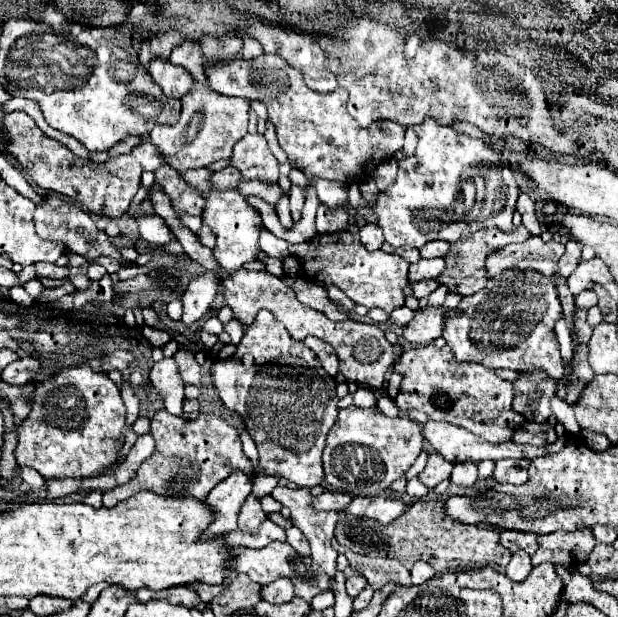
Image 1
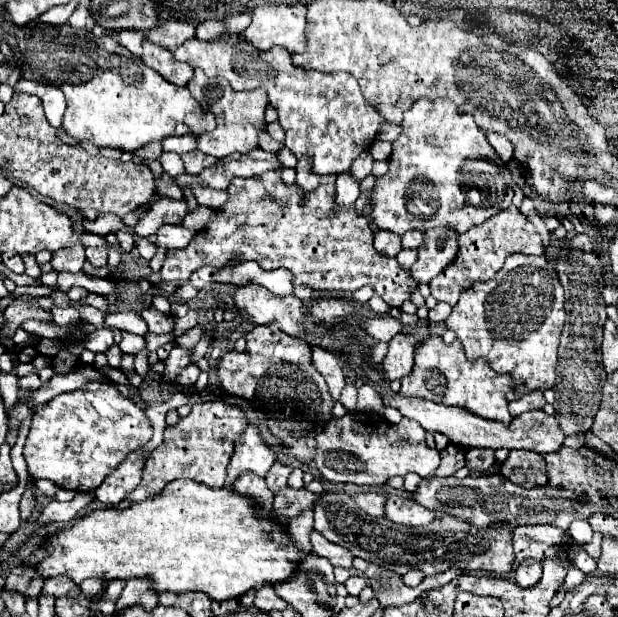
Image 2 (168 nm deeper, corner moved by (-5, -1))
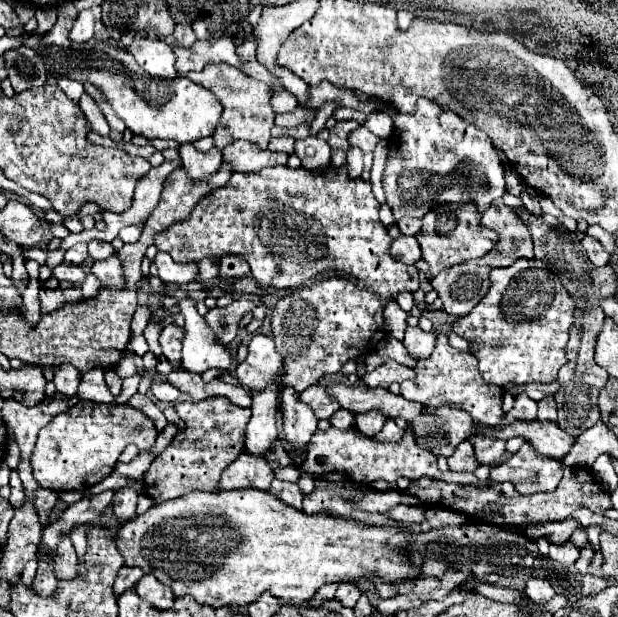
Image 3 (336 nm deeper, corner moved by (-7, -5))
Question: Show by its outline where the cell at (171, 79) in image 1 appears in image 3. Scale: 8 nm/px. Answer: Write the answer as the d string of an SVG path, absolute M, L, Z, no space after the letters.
M135 38L133 44L127 48L139 66L155 78L177 78L179 72L175 70L175 54L171 46L157 38Z

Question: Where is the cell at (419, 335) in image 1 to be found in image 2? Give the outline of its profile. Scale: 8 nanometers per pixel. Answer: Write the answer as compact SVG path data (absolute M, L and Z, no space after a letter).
M421 324L415 332L397 334L389 342L389 352L381 362L381 372L385 374L385 382L399 380L413 370L415 344L419 344L423 338L427 338L427 334L429 334L429 328L425 324Z

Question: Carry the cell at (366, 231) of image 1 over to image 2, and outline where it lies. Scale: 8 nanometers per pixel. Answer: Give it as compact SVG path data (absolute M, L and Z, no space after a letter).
M381 230L375 234L375 250L393 258L401 252L401 238L397 238L397 234L389 234Z

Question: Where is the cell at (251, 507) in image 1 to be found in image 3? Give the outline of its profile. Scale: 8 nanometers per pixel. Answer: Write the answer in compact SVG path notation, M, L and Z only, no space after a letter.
M241 454L231 466L227 466L227 472L223 472L221 488L233 490L233 488L257 488L257 490L269 490L273 480L273 472L265 462L259 462L259 458L251 458L251 454Z

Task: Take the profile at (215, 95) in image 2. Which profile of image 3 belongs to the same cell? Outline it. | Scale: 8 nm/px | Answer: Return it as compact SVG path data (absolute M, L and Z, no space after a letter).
M229 64L205 66L201 72L187 74L187 78L193 80L195 84L201 84L209 92L213 92L219 98L219 102L223 104L221 122L219 122L219 126L215 130L215 136L213 136L213 148L223 152L225 146L229 146L231 142L247 140L247 142L259 146L261 150L267 150L275 112L269 106L271 96L269 96L269 88L267 88L265 82L259 82L255 78L245 76L241 70L237 70Z

